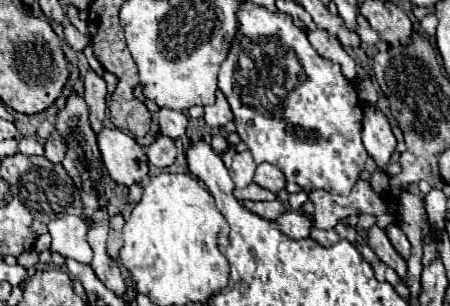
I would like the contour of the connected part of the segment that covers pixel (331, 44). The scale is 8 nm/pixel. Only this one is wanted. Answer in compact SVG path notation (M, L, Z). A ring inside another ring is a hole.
M313 30L307 36L309 36L311 46L317 50L317 54L321 54L323 58L329 58L331 62L337 62L341 66L341 72L345 74L345 78L355 80L355 76L357 76L357 64L343 50L341 42L335 36L331 36L327 30Z

